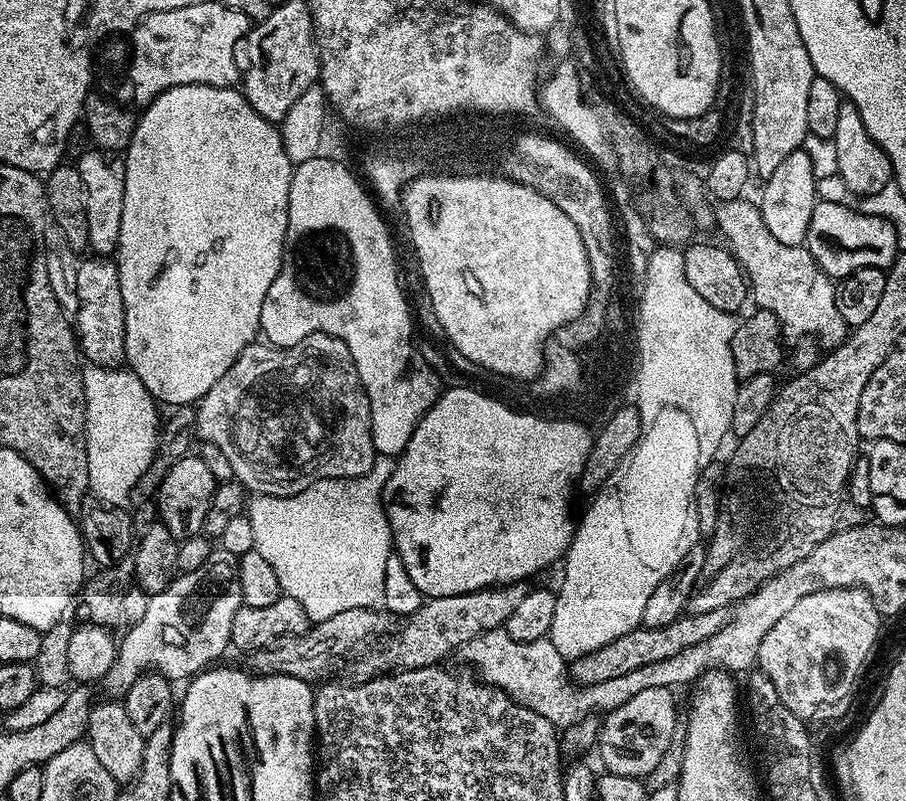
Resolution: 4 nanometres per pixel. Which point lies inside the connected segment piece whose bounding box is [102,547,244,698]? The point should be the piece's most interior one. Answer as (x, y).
(186, 627)

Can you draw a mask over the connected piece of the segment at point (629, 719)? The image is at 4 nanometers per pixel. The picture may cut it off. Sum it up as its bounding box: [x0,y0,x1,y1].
[598,688,678,778]

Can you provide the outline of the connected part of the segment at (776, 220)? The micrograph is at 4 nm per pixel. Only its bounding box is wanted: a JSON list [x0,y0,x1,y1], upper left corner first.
[758,147,818,246]

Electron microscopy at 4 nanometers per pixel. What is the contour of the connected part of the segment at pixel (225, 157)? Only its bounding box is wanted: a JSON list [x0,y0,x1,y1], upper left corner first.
[114,84,293,405]

